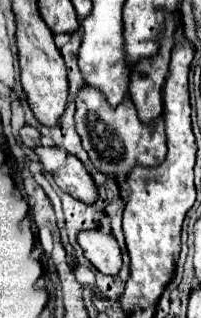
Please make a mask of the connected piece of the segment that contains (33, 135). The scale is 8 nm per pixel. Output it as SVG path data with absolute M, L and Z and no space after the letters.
M25 125L21 131L19 131L19 135L21 135L21 141L23 141L23 145L25 147L29 147L29 149L35 149L37 145L41 145L41 135L39 135L39 131L35 129L35 127L31 127L31 125Z

